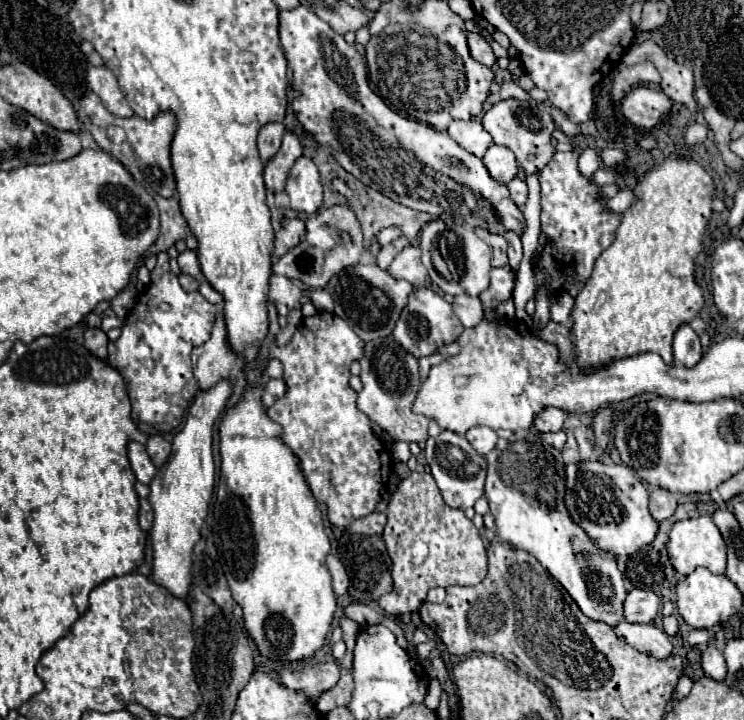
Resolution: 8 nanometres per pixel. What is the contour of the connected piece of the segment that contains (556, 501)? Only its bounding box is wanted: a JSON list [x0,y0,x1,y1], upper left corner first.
[485,434,625,626]

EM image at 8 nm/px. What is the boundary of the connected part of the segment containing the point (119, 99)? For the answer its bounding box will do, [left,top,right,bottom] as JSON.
[87,66,133,118]

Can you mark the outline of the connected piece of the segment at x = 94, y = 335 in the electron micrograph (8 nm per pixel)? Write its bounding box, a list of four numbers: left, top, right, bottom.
[85,328,109,358]

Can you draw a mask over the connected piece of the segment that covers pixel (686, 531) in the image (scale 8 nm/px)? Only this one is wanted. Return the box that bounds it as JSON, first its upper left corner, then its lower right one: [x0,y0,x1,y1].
[667,516,727,574]

